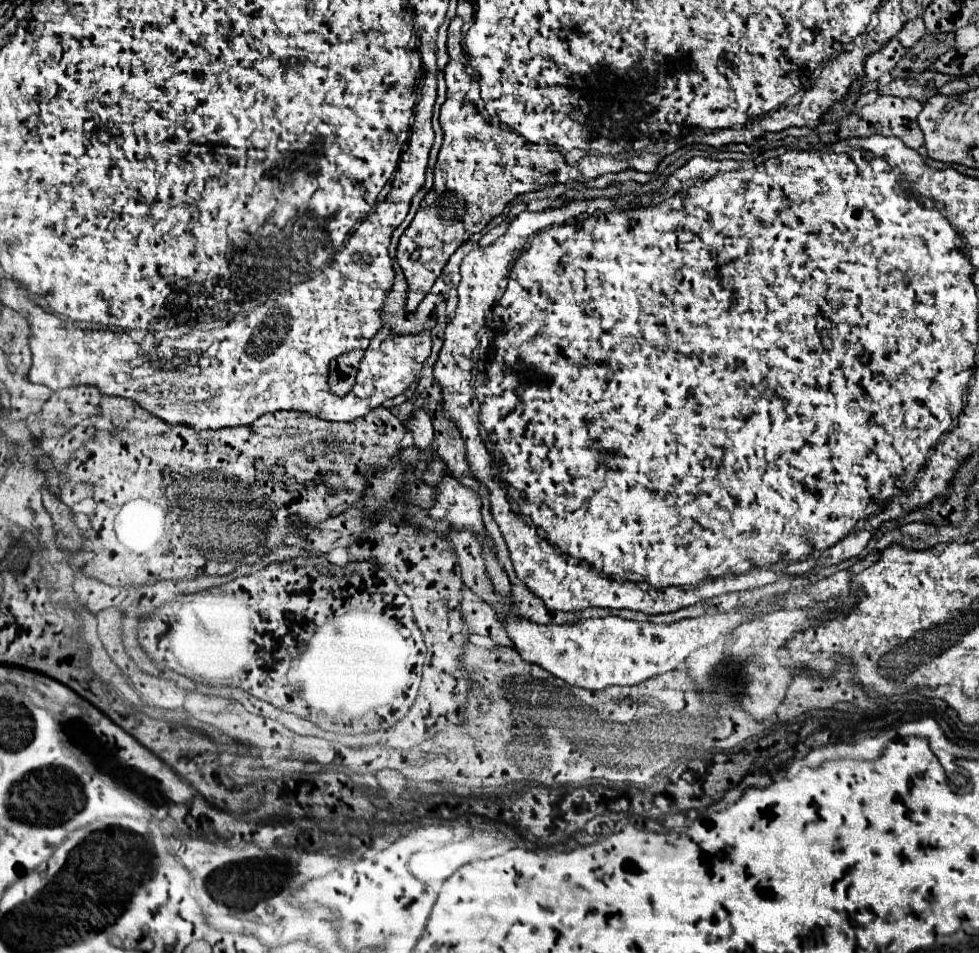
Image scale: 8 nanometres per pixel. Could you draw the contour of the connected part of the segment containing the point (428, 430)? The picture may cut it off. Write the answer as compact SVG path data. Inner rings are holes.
M416 410L414 416L406 422L408 430L414 436L414 444L422 450L426 450L432 444L434 438L434 430L432 430L432 420L424 410Z

